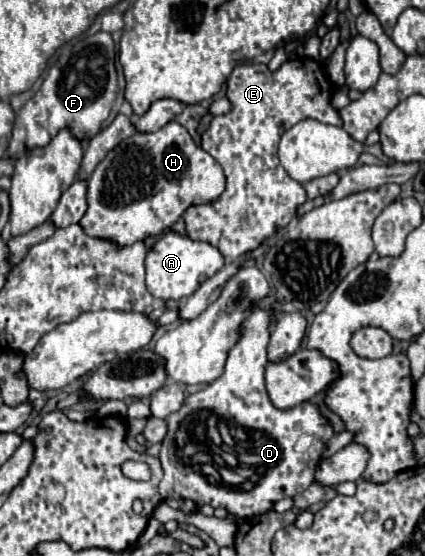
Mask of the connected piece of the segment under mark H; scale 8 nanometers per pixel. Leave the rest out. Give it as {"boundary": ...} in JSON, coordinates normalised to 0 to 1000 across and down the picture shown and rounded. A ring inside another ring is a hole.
{"boundary":[[[405,216],[367,237],[320,237],[315,245],[287,252],[268,270],[259,270],[259,277],[249,277],[249,284],[226,299],[226,306],[207,320],[207,378],[184,403],[216,428],[254,432],[278,442],[301,442],[325,432],[344,432],[353,424],[376,424],[395,417],[447,371],[494,367],[513,360],[527,338],[532,320],[522,299],[452,252],[452,245],[428,223]]]}

